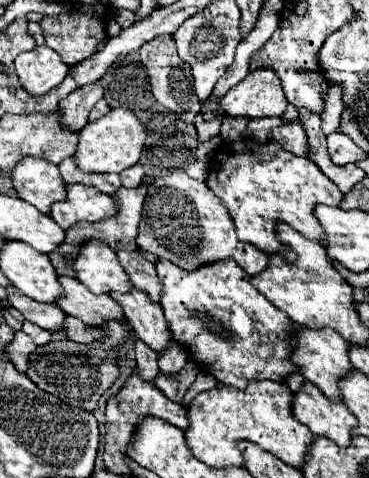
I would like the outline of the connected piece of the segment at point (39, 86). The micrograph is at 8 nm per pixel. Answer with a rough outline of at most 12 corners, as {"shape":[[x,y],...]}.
{"shape":[[36,46],[16,58],[30,94],[46,94],[68,74],[52,48]]}

